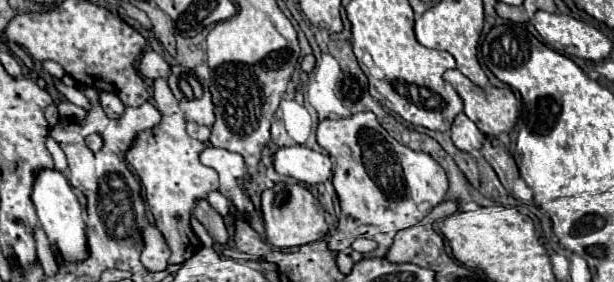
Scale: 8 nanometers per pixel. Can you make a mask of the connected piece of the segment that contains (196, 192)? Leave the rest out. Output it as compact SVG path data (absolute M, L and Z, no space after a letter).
M157 78L153 82L153 100L157 110L163 112L161 124L135 136L133 146L127 150L127 163L138 176L145 191L145 201L155 218L155 226L171 250L169 264L181 264L187 260L185 250L199 248L197 236L189 224L195 202L207 198L209 192L219 188L219 176L213 168L201 164L199 154L205 150L205 144L185 132L185 114L181 112L163 78Z

